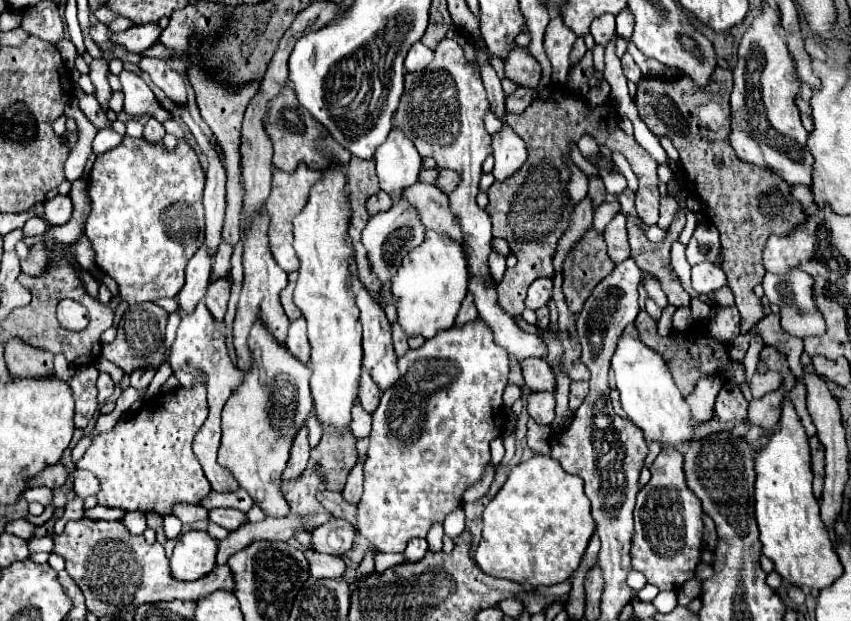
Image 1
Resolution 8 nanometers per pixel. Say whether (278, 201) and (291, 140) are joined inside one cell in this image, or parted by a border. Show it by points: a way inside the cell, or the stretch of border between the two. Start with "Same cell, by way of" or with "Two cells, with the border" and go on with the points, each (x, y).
Two cells, with the border (274, 168), (284, 170), (289, 174), (294, 174), (300, 165), (307, 165), (309, 168), (312, 168), (313, 170), (322, 171)

